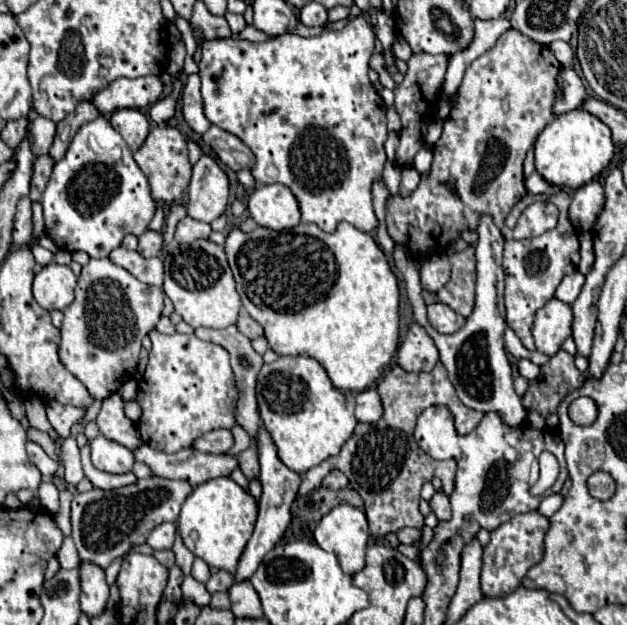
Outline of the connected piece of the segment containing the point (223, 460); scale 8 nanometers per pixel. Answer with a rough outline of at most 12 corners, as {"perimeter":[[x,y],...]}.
{"perimeter":[[142,445],[136,461],[154,475],[192,487],[228,477],[234,455],[182,449],[168,455]]}

